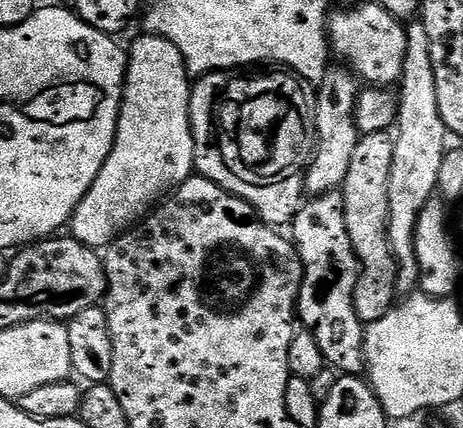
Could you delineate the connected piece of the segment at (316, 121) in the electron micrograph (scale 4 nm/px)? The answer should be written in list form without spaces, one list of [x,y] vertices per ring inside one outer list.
[[[341,66],[330,67],[318,83],[318,93],[314,95],[312,123],[314,126],[314,146],[309,164],[305,168],[305,192],[311,196],[335,192],[343,186],[350,158],[360,136],[355,123],[356,97],[359,93],[355,76]]]

